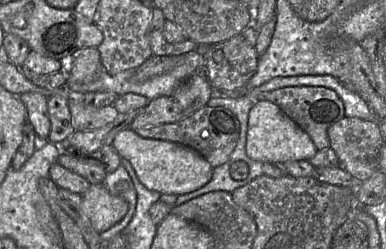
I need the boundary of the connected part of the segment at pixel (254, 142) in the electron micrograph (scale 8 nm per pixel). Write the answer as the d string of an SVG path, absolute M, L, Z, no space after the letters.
M262 100L255 103L248 116L247 155L262 163L310 160L317 152L312 139L276 104Z

